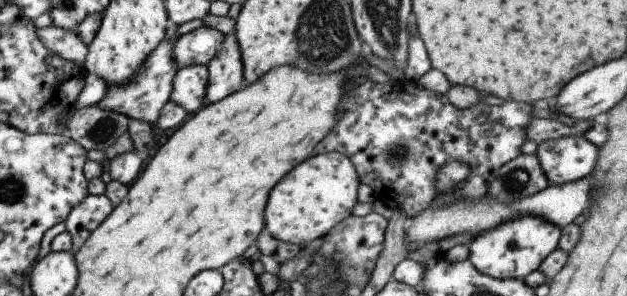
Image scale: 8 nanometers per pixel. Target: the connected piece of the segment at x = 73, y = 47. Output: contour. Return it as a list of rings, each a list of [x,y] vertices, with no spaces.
[[[46,23],[45,27],[38,28],[36,32],[46,48],[50,48],[52,52],[56,52],[68,62],[85,65],[89,47],[78,31],[64,30],[64,28],[57,28],[51,23]]]

